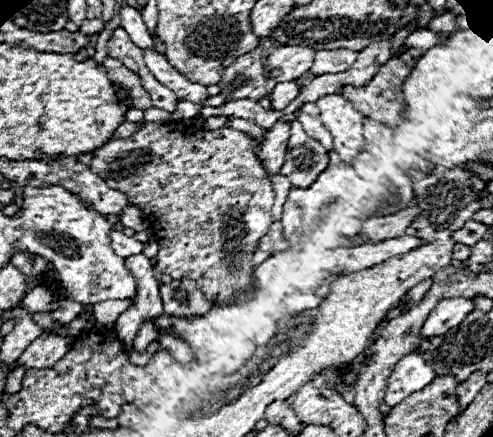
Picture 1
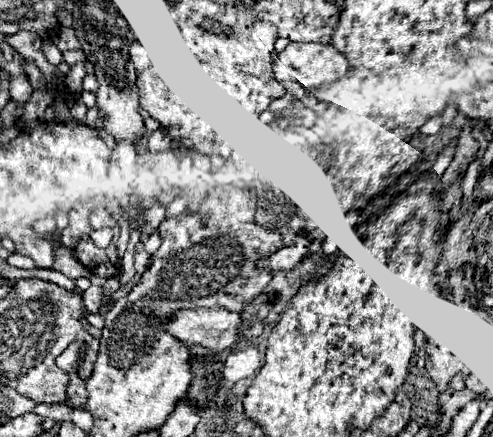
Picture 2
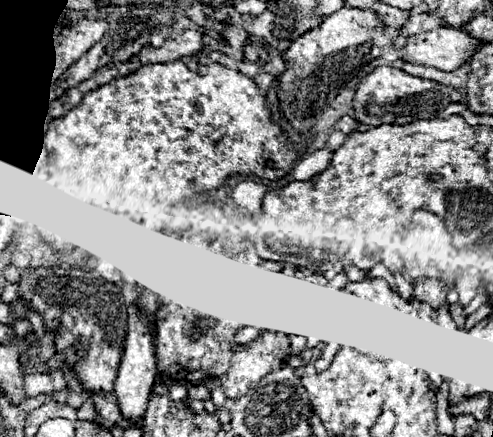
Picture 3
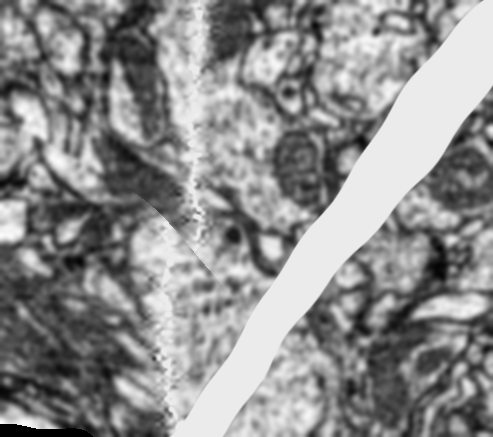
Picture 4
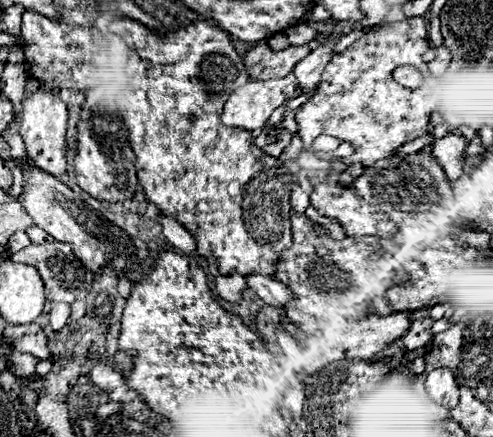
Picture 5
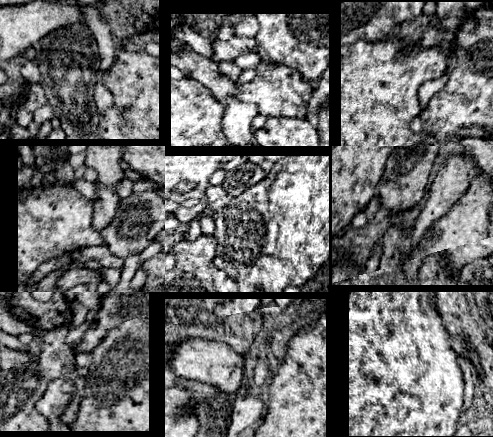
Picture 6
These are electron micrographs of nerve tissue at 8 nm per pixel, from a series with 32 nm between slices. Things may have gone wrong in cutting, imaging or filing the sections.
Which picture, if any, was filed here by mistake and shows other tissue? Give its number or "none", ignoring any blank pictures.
1

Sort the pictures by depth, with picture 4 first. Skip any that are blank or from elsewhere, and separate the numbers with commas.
4, 3, 5, 6, 2

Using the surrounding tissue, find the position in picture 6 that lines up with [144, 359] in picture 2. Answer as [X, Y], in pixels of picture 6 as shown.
[136, 391]

